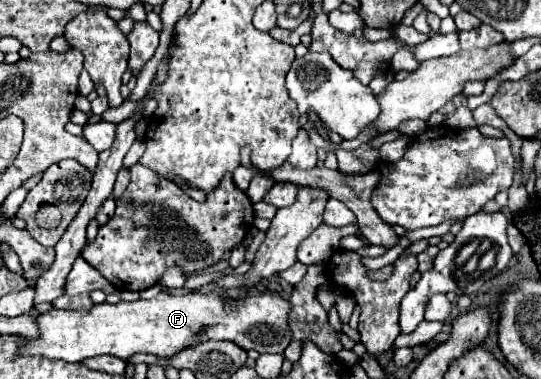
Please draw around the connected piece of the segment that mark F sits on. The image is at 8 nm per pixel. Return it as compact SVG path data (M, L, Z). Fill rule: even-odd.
M160 293L154 299L138 299L132 303L120 301L116 305L94 305L90 311L60 311L52 309L50 313L38 315L38 327L40 327L40 337L38 339L26 339L26 345L22 345L20 353L22 355L42 355L48 359L62 359L68 363L78 363L88 357L96 355L114 355L122 361L128 361L136 353L152 353L160 359L174 357L182 349L190 347L196 339L198 341L232 341L240 345L242 349L250 351L256 349L258 353L284 353L284 349L292 341L292 331L288 327L290 321L290 301L284 299L278 293L262 293L262 295L248 295L242 299L232 299L230 307L224 309L226 299L222 295L200 295L200 293L190 293L190 295L170 295L170 293Z

